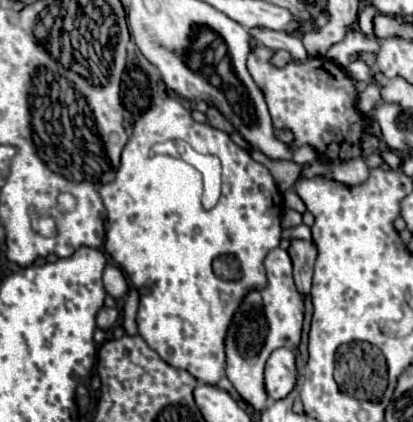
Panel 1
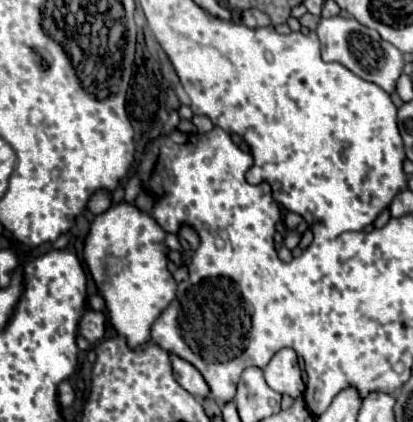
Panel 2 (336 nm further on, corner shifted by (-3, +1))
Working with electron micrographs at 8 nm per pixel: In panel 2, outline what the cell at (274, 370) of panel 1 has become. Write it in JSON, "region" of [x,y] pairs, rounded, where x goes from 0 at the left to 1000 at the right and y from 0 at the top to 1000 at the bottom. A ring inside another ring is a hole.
{"region":[[[680,825],[676,834],[666,834],[637,882],[646,910],[676,934],[700,934],[705,943],[719,943],[738,924],[719,839],[705,825]]]}

